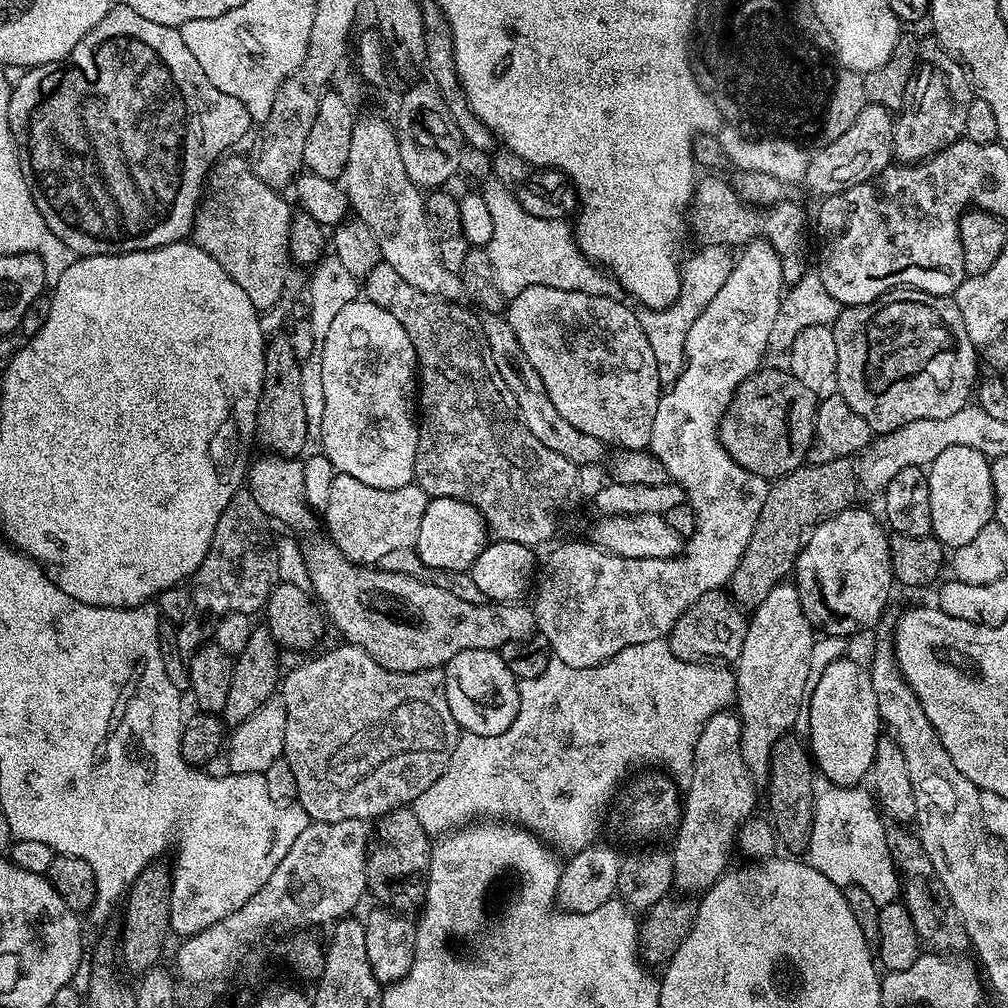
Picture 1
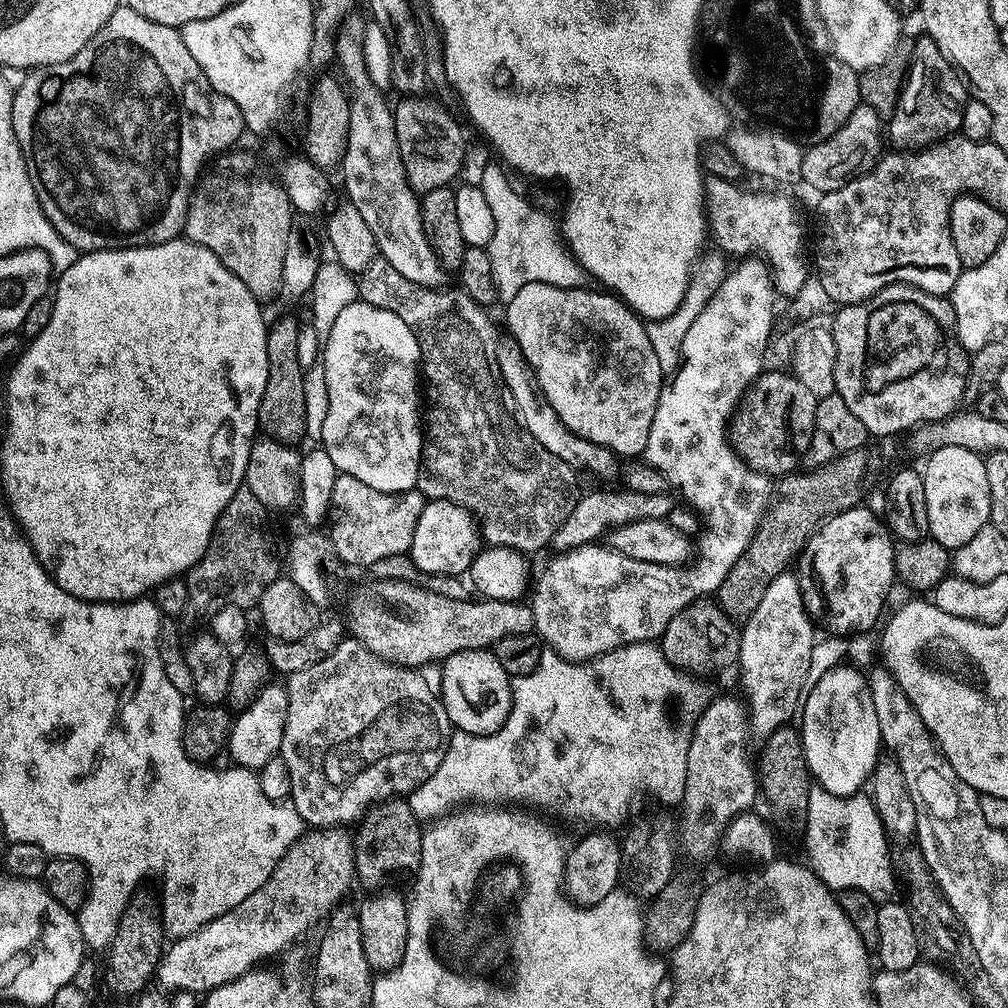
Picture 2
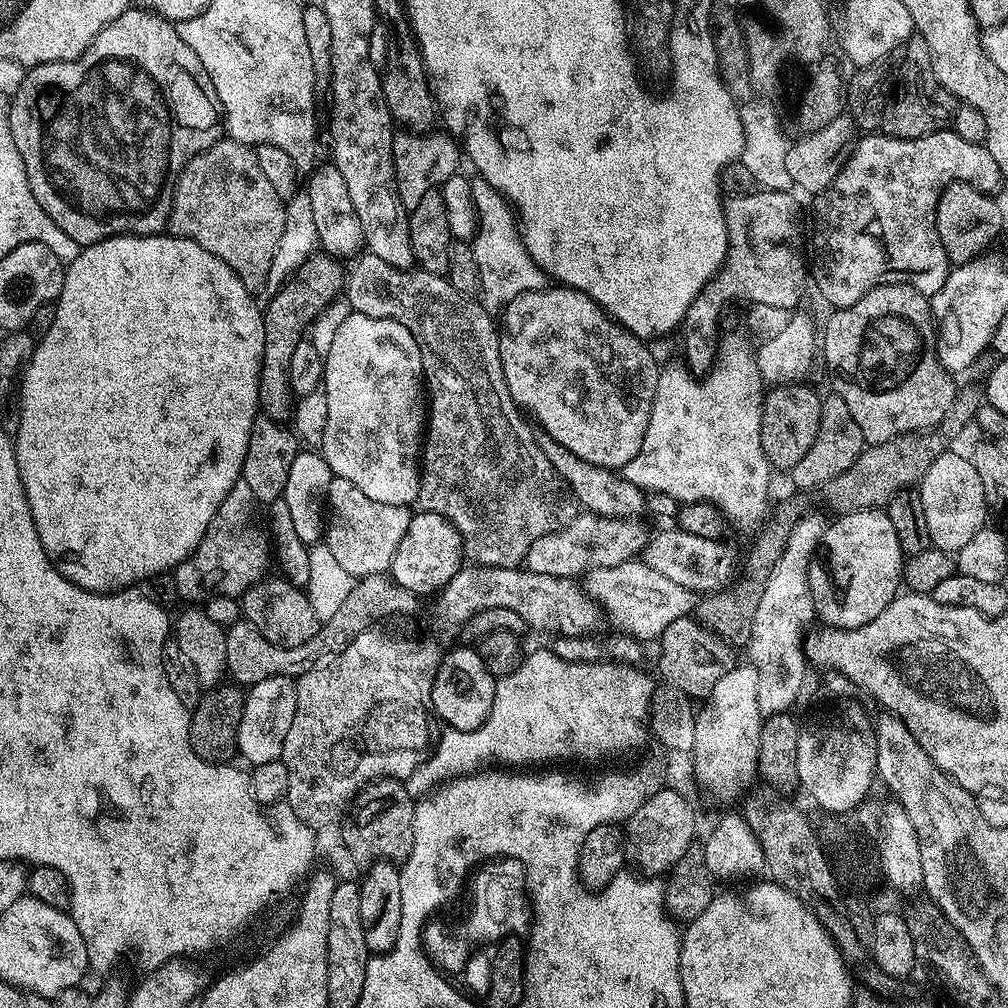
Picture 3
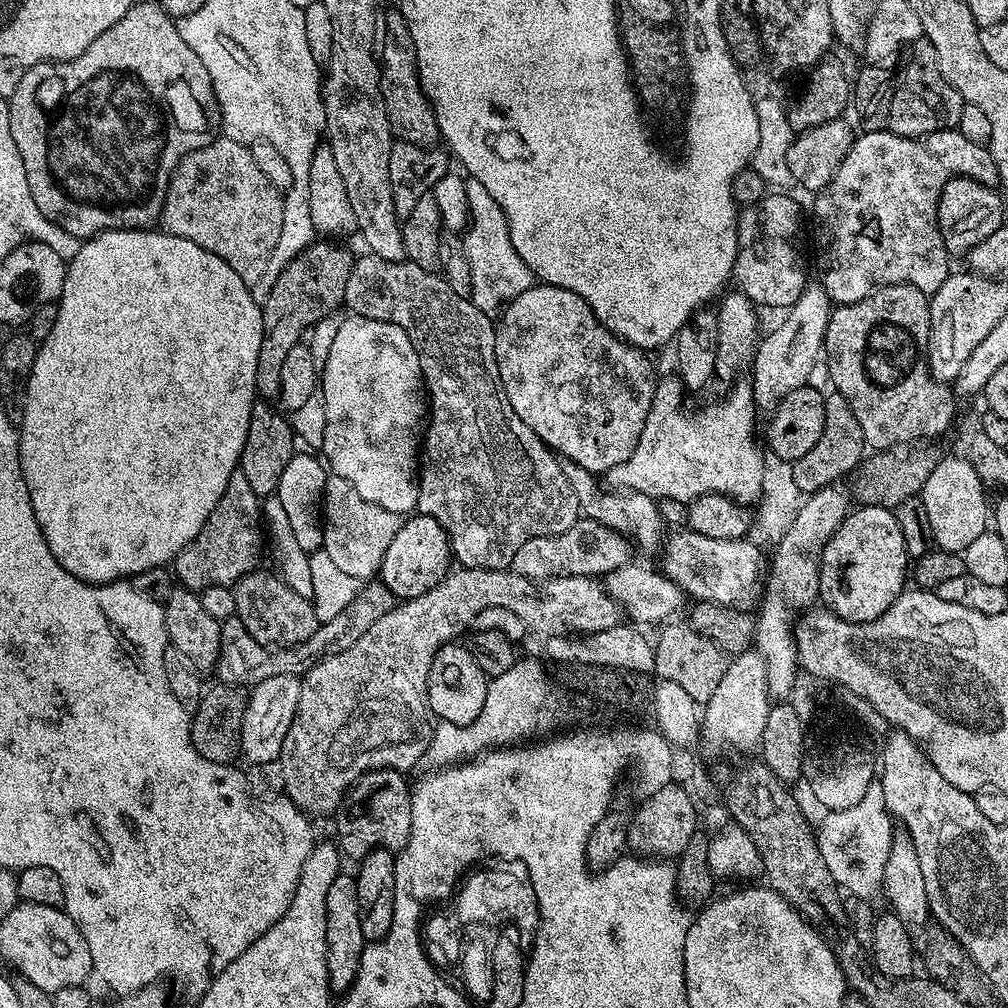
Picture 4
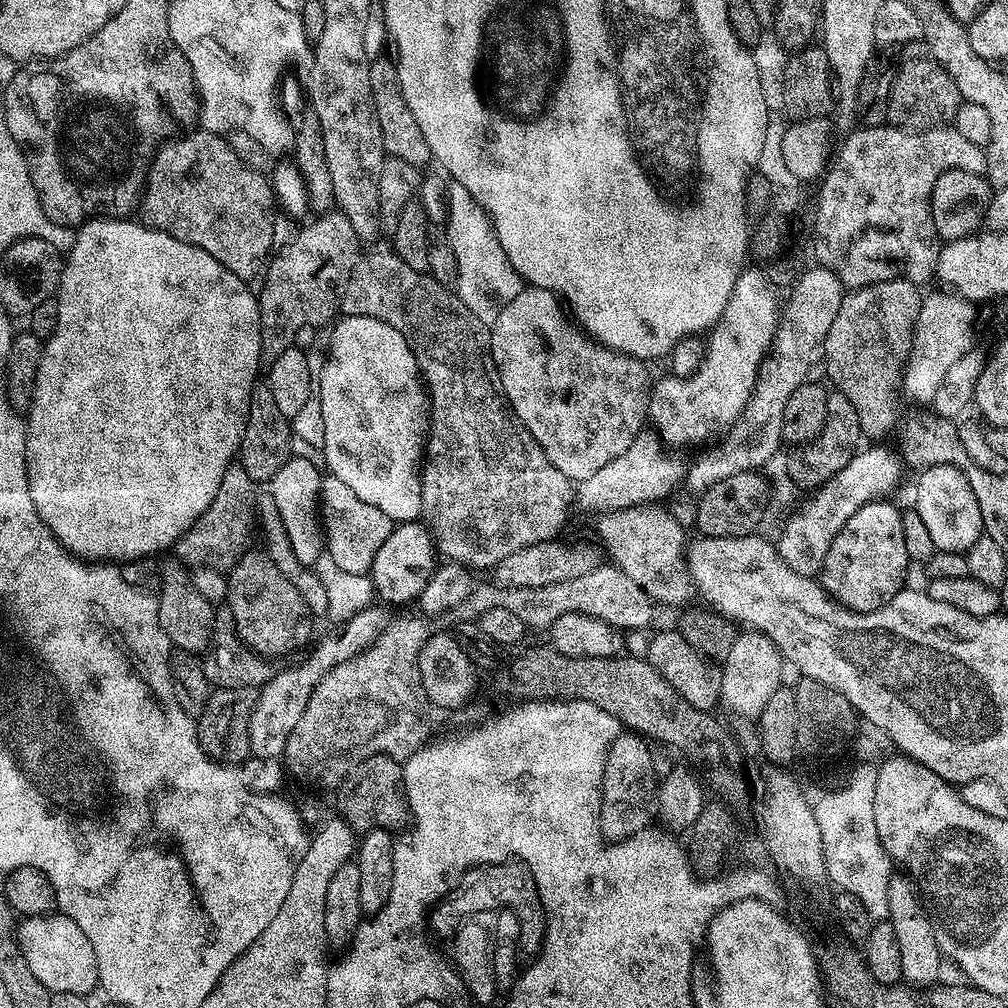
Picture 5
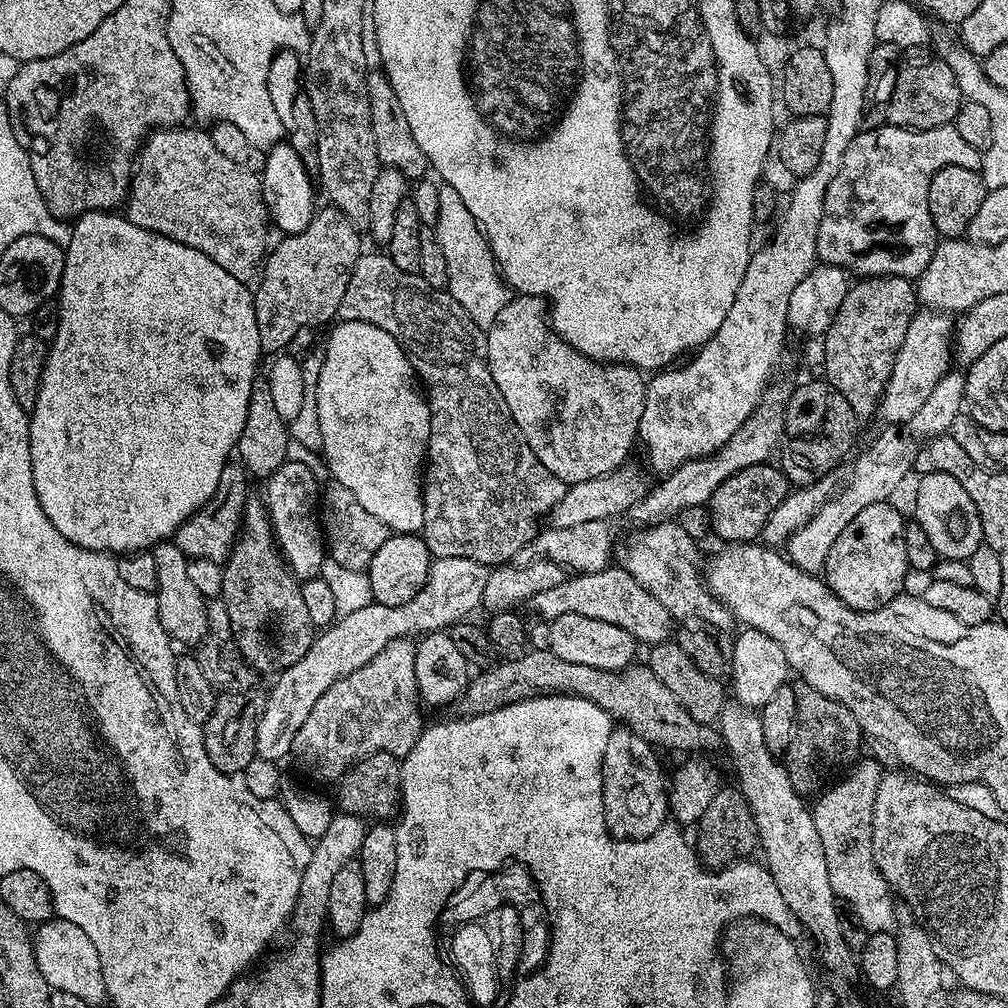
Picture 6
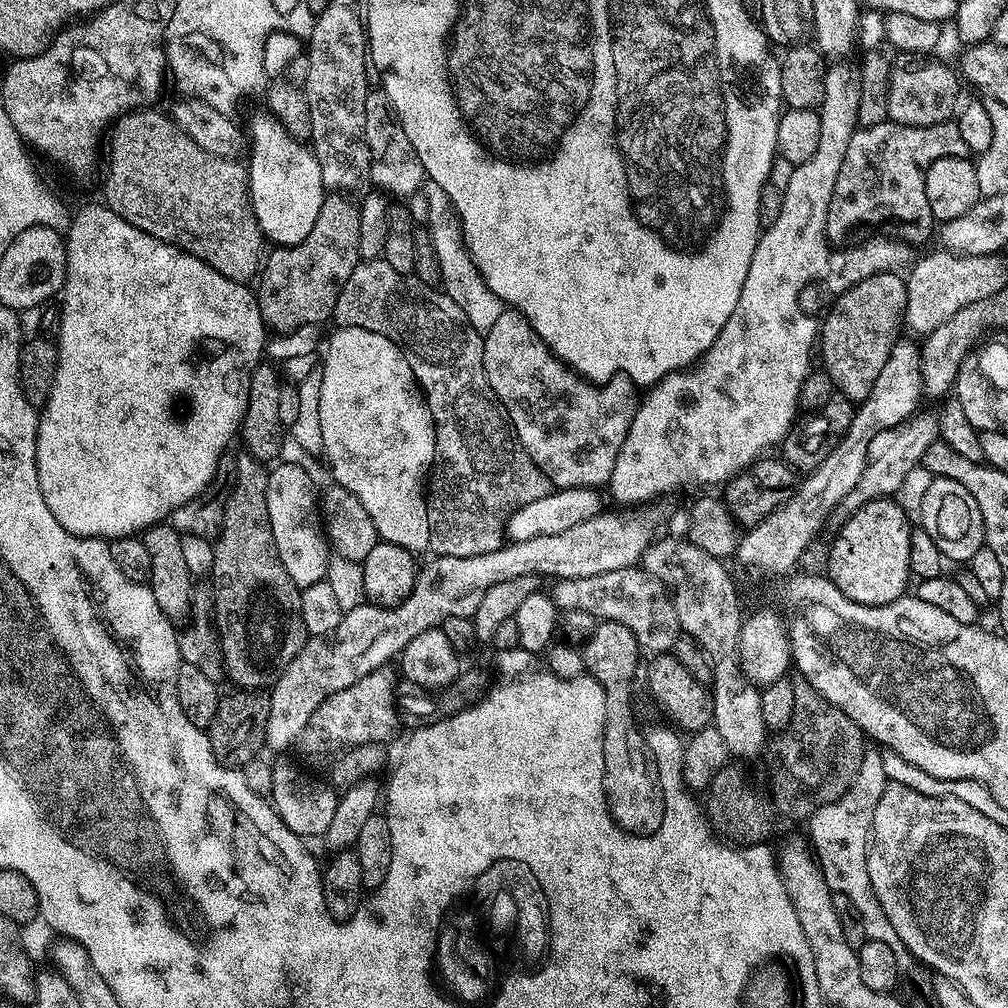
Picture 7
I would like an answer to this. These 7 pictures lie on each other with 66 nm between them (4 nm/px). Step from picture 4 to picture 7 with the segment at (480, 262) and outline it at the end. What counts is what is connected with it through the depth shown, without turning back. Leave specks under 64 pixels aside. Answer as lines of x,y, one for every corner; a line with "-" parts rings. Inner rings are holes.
428,180
422,191
429,203
429,220
426,227
434,242
434,254
438,254
438,270
442,270
442,290
454,302
458,302
458,306
462,306
474,330
482,334
488,332
490,326
494,326
494,321
498,319
498,314
506,311
506,305
493,294
490,286
486,286
478,266
472,260
472,254
464,240
460,217
456,215
456,209
448,201
448,195
444,193
442,186
438,186
438,182

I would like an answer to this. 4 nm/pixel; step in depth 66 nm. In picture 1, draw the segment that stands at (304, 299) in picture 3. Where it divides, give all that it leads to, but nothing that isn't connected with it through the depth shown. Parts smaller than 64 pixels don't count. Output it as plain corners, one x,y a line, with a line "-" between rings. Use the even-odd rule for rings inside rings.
288,334
276,336
264,346
264,389
260,395
260,412
256,416
258,440
265,444
269,453
277,456
301,455
304,443
310,440
306,422
306,405
302,399
302,361
294,352

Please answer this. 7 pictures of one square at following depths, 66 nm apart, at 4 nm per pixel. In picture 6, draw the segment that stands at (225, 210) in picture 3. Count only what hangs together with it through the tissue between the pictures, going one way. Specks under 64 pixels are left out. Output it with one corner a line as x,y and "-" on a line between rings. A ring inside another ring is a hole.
164,126
153,131
147,137
135,165
132,183
126,201
126,219
131,224
142,226
159,236
170,238
174,242
182,242
202,254
206,254
226,274
245,282
257,279
269,251
268,226
270,217
264,194
261,188
261,177
257,173
246,170
222,154
218,146
214,146
211,135
207,131
199,132
188,126

